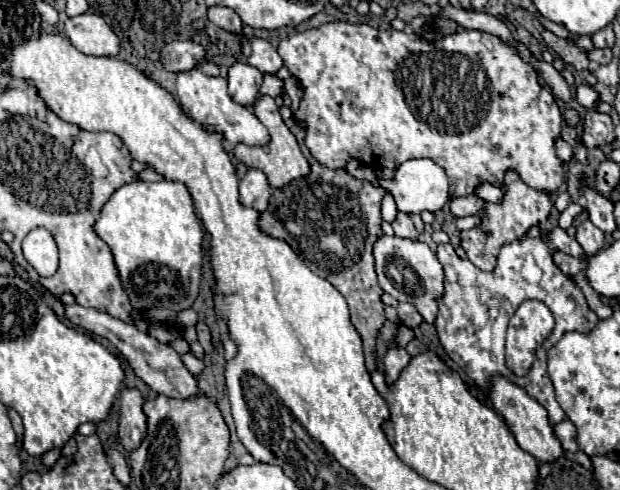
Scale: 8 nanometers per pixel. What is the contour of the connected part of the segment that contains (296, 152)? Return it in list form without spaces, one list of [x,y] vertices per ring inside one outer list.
[[[258,95],[256,101],[254,101],[254,113],[256,117],[264,123],[264,127],[268,129],[270,133],[270,143],[268,145],[258,145],[258,147],[250,147],[250,145],[242,145],[238,143],[234,147],[234,157],[242,163],[246,163],[248,167],[254,167],[254,169],[262,169],[268,177],[268,183],[272,187],[284,187],[288,185],[290,181],[298,179],[298,177],[304,177],[308,175],[310,171],[310,165],[306,161],[306,157],[302,155],[298,143],[296,143],[296,137],[290,133],[290,129],[284,125],[280,113],[278,113],[278,107],[276,107],[276,101],[268,95]]]

